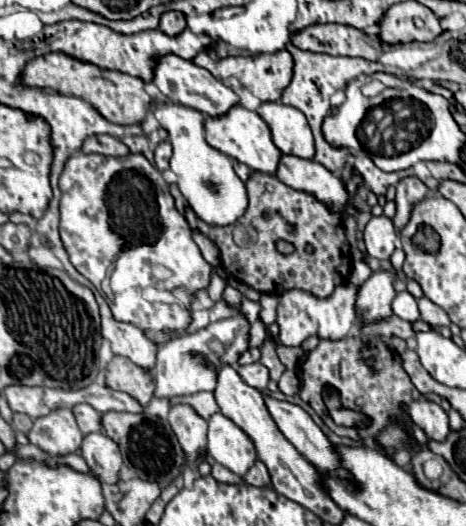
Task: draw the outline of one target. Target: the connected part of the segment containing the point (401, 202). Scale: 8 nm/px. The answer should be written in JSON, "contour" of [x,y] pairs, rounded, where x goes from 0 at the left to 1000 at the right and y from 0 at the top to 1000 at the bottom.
{"contour":[[[869,338],[852,350],[852,376],[848,376],[848,388],[852,388],[852,407],[843,414],[843,426],[848,426],[848,437],[852,445],[873,430],[878,422],[878,411],[882,411],[882,399],[895,384],[912,380],[912,373],[921,373],[921,361],[912,357],[912,350],[895,338]]]}

